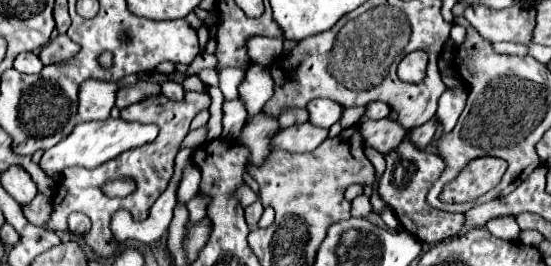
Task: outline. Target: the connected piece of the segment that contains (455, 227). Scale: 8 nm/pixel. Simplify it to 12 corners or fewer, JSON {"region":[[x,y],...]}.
{"region":[[402,141],[386,153],[378,195],[424,243],[458,235],[466,217],[426,203],[442,157]]}

